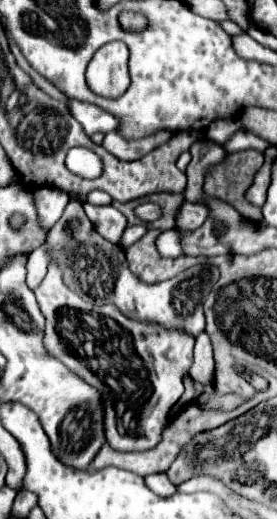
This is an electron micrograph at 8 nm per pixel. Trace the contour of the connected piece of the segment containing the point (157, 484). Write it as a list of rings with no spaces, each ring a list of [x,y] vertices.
[[[166,473],[148,475],[146,485],[160,497],[170,497],[176,493],[176,486],[168,479]]]

